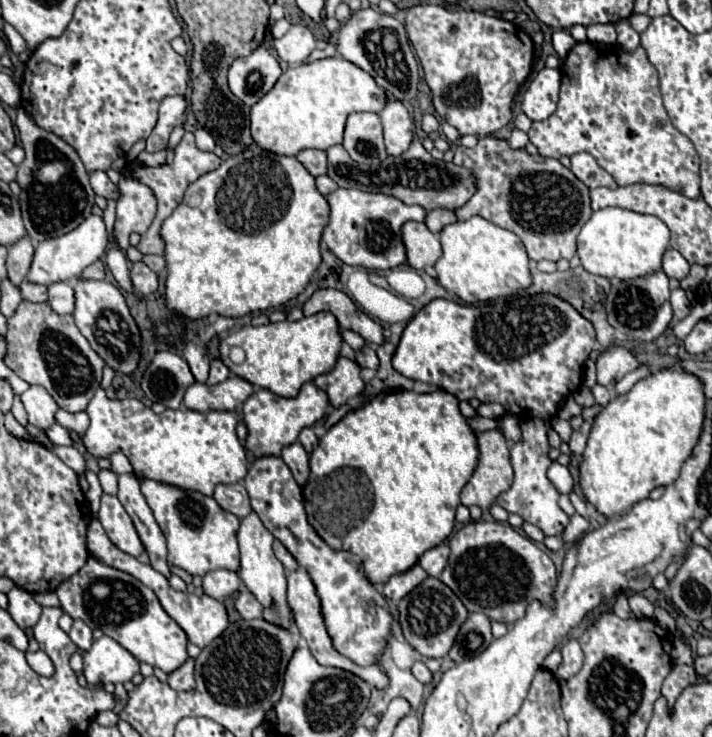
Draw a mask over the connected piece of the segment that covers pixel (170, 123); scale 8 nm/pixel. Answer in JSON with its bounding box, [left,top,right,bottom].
[146,96,186,152]

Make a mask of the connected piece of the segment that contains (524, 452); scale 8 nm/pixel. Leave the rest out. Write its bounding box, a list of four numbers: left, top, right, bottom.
[498,418,568,536]

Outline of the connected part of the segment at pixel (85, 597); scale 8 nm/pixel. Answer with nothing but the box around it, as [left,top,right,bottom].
[56,558,190,674]

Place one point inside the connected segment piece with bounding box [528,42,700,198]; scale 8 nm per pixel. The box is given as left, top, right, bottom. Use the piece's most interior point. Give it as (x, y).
(610, 106)

